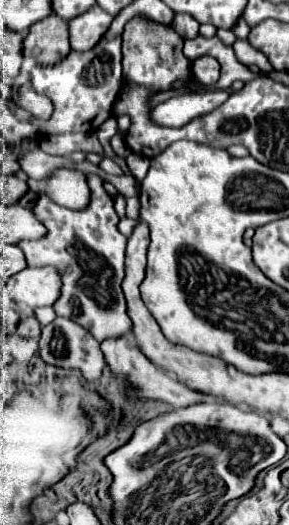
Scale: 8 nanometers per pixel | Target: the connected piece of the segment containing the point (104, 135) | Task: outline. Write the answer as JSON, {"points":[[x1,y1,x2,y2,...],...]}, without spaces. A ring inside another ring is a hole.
{"points":[[111,116,99,127,99,130,97,130,96,134,105,150,106,157,111,158,113,161,117,162,117,164,121,166,125,176,131,176,131,172,125,164,125,159,115,155,109,144,109,140,117,133,117,130,117,118,115,116]]}

